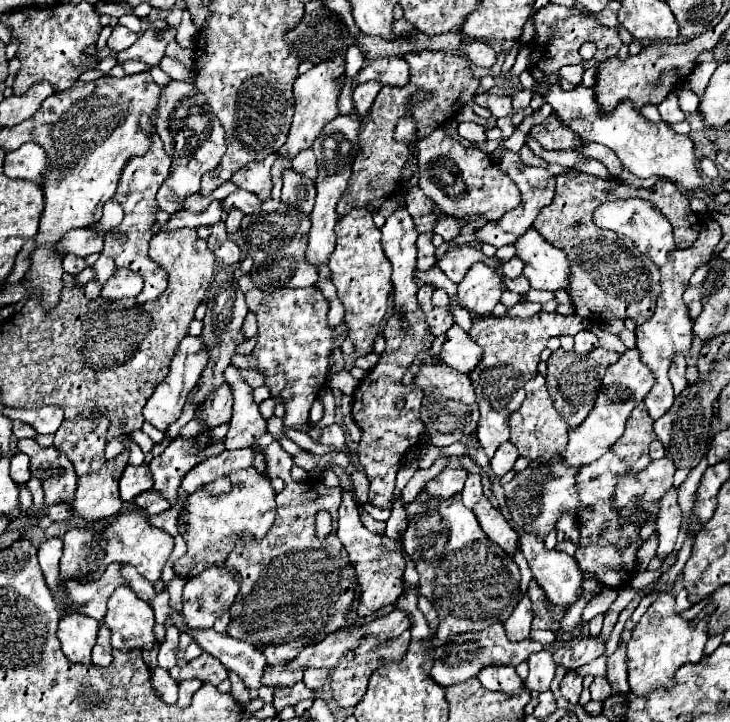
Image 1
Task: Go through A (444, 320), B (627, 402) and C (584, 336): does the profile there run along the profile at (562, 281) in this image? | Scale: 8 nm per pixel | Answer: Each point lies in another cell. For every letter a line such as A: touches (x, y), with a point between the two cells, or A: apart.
A: apart
B: apart
C: apart

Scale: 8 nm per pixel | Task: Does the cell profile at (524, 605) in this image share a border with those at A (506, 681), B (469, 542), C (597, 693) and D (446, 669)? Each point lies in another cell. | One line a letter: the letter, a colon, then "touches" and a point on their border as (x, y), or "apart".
A: apart
B: touches (513, 609)
C: apart
D: touches (511, 639)

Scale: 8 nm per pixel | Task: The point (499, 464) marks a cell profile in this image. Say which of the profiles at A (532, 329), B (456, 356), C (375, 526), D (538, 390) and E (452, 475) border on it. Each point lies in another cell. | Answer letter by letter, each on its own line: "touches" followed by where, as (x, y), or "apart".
A: touches (498, 448)
B: apart
C: apart
D: touches (515, 447)
E: apart

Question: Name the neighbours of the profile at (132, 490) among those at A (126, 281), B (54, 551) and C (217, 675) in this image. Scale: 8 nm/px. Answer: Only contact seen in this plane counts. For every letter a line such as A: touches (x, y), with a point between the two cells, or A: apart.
A: apart
B: apart
C: apart

